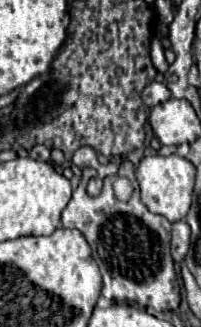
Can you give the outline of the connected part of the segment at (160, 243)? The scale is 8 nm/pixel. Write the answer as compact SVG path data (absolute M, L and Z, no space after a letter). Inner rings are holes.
M124 161L120 165L118 175L112 175L112 177L104 179L104 187L102 187L102 193L98 197L90 197L86 193L86 185L92 177L96 177L96 171L94 169L84 169L84 175L82 175L82 181L80 181L78 189L74 189L70 203L62 211L62 225L82 231L88 245L92 247L92 255L94 255L94 259L100 267L100 273L104 277L102 295L106 299L112 299L112 301L134 301L142 307L152 307L156 311L176 309L180 305L180 291L178 291L178 285L176 285L174 261L172 261L172 255L170 255L170 225L172 223L168 219L164 219L162 215L150 213L148 207L140 201L140 189L138 189L138 183L136 183L136 177L134 177L134 167L132 167L130 161ZM116 177L128 177L134 185L134 195L126 203L118 201L116 195L114 195L112 183L114 183Z

